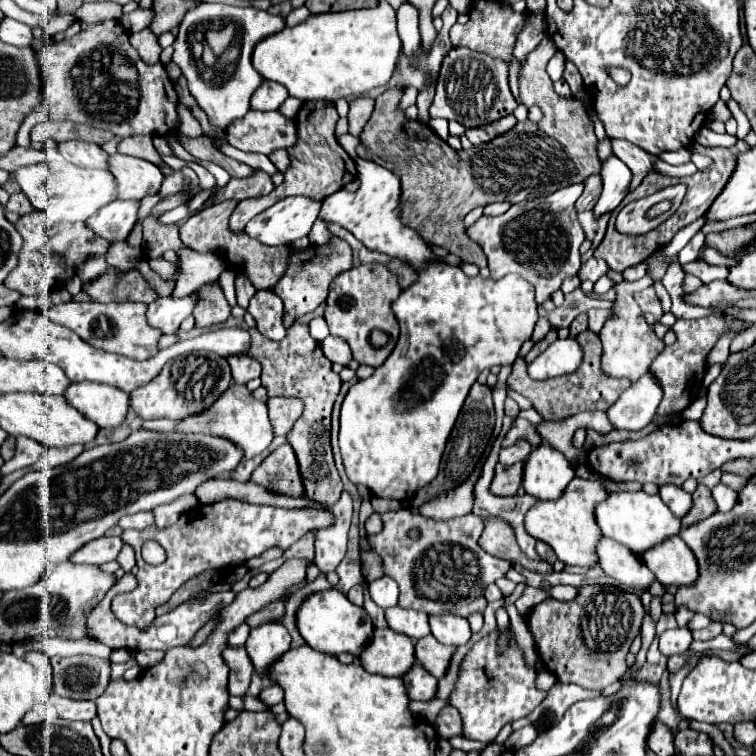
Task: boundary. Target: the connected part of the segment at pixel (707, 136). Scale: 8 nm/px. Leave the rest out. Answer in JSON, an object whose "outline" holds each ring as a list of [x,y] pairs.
{"outline":[[[701,128],[695,134],[695,142],[701,146],[733,146],[737,142],[737,138],[729,136],[729,134],[715,134],[713,130]]]}

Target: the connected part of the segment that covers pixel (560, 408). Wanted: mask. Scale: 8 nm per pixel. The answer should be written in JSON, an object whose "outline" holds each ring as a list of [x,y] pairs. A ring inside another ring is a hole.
{"outline":[[[583,330],[577,336],[579,346],[583,348],[583,362],[581,366],[565,376],[557,376],[551,380],[533,380],[527,374],[527,366],[523,358],[517,358],[513,364],[513,372],[507,378],[507,388],[519,392],[527,400],[531,400],[533,408],[543,416],[543,420],[565,420],[577,412],[587,412],[587,410],[607,410],[629,386],[629,380],[617,380],[601,370],[601,340],[595,332]]]}

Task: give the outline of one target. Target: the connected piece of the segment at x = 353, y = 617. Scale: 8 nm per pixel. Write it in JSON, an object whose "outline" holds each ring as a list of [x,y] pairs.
{"outline":[[[335,588],[319,592],[319,594],[311,594],[303,602],[303,608],[299,608],[297,624],[299,624],[301,636],[305,638],[305,642],[311,648],[325,652],[325,654],[333,654],[333,656],[347,652],[347,654],[359,658],[363,648],[371,642],[373,632],[375,632],[375,626],[373,626],[369,614],[365,612],[365,608],[351,604],[349,598]]]}

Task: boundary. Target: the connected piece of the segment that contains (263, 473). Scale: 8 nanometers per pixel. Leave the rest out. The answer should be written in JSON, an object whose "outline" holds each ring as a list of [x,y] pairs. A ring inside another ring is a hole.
{"outline":[[[283,444],[275,452],[271,452],[251,474],[249,482],[255,482],[275,494],[305,498],[305,486],[301,480],[299,462],[291,444]]]}

